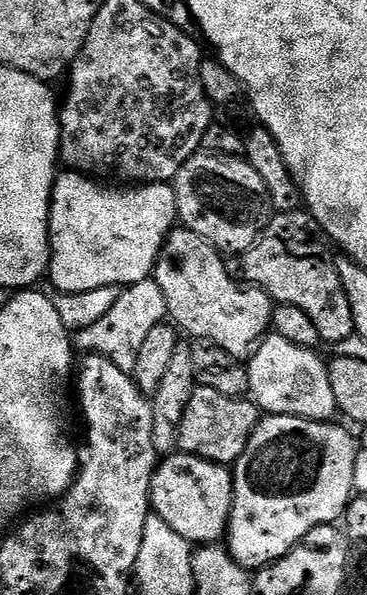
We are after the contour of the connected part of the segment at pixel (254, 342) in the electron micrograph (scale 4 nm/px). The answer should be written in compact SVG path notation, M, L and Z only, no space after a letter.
M177 226L168 235L156 261L154 279L166 298L168 316L177 329L188 331L197 341L226 350L226 354L248 358L270 332L274 301L260 288L236 284L224 260L213 244L189 228Z

